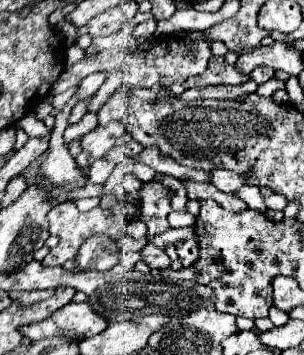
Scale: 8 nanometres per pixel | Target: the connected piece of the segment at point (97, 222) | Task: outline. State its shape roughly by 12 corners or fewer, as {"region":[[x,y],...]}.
{"region":[[140,196],[110,210],[80,212],[72,200],[48,212],[48,231],[60,242],[42,260],[62,266],[88,236],[118,240]]}

